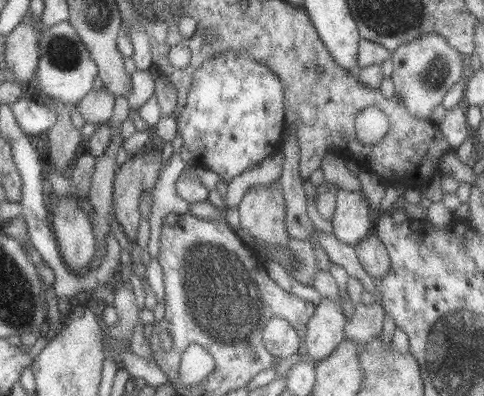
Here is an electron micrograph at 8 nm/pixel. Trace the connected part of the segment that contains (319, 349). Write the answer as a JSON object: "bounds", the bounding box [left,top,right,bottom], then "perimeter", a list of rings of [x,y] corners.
{"bounds":[302,298,347,363],"perimeter":[[[321,298],[315,305],[312,318],[307,322],[302,340],[302,352],[318,363],[336,350],[337,344],[344,340],[344,327],[347,318],[338,301]]]}

